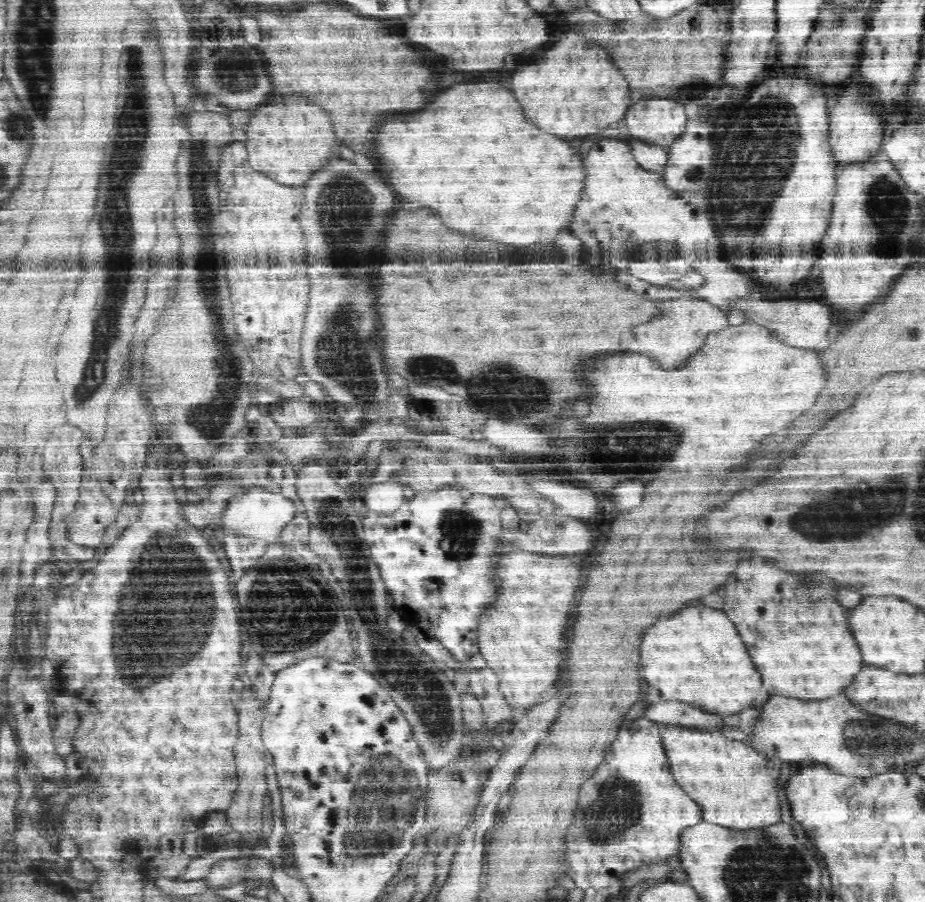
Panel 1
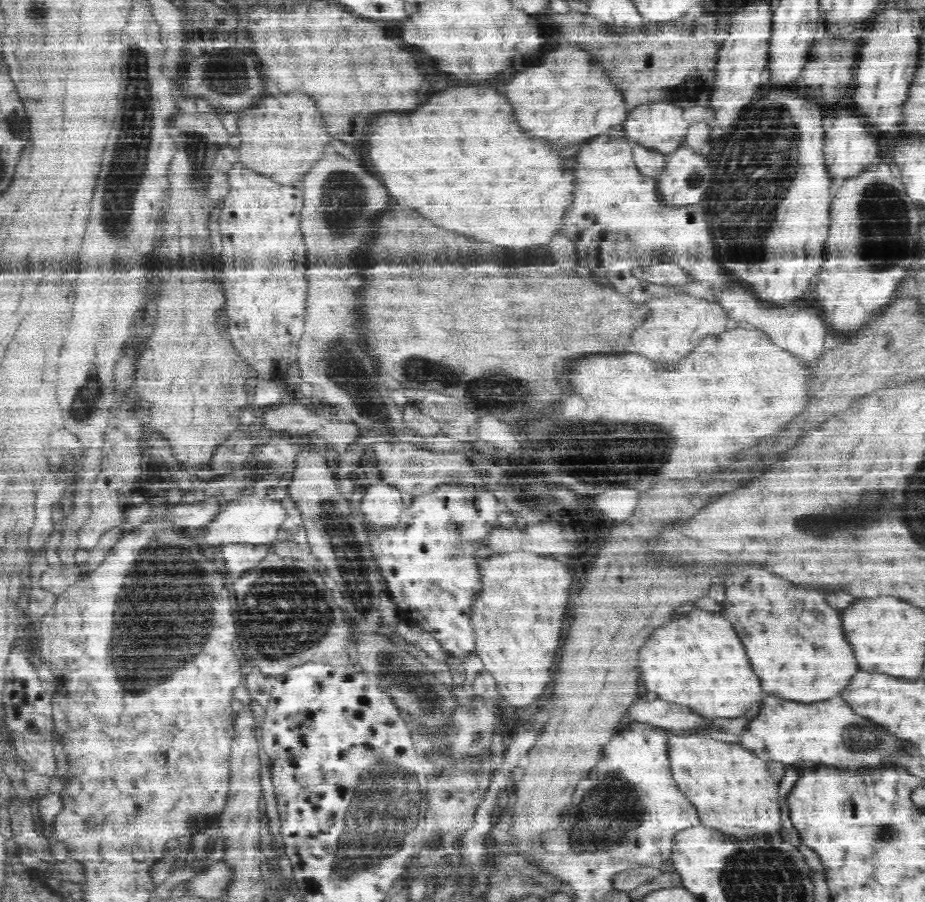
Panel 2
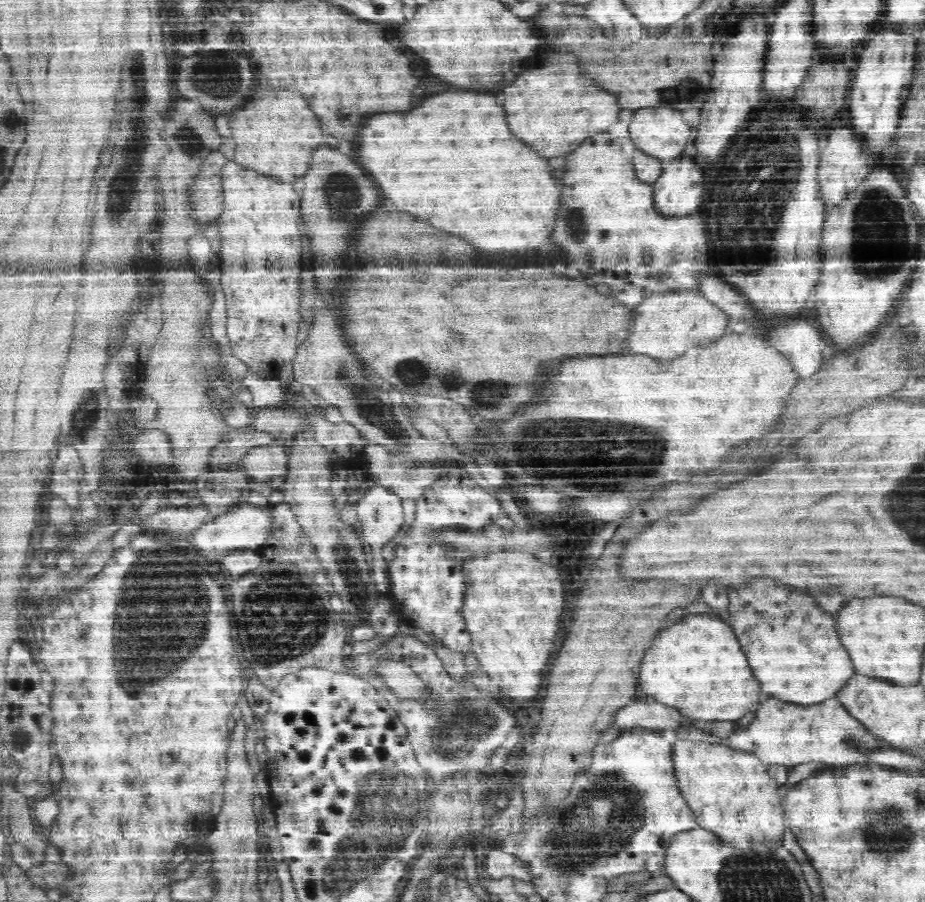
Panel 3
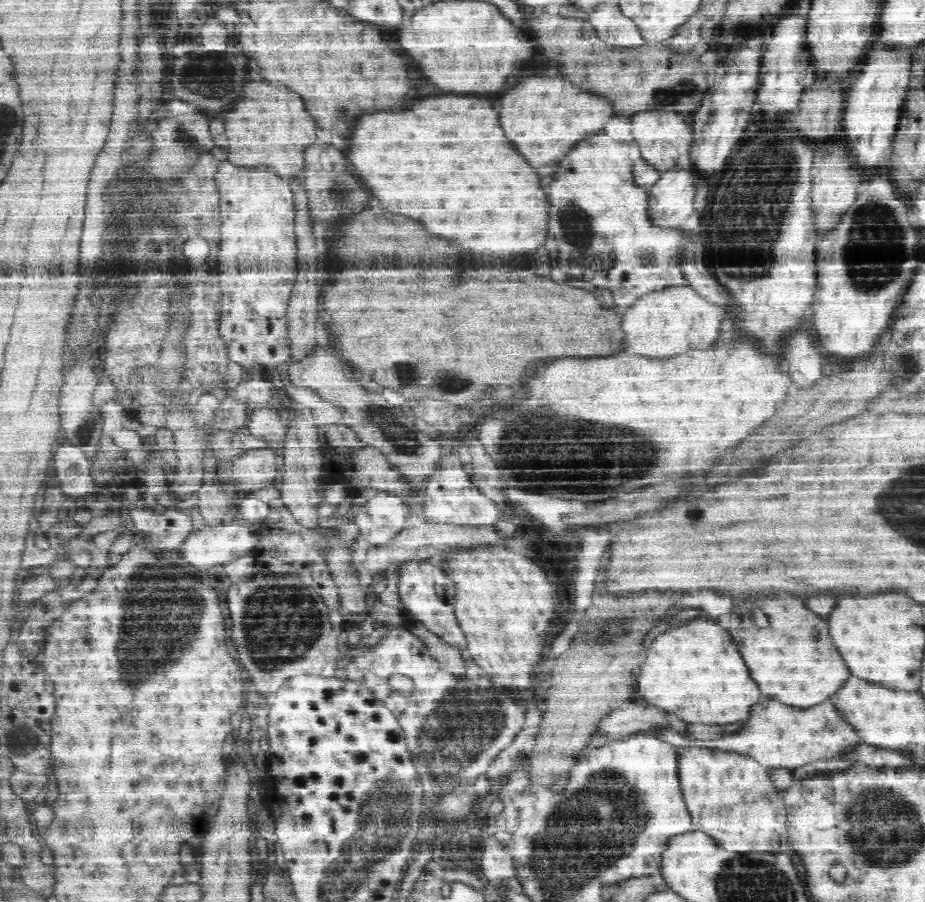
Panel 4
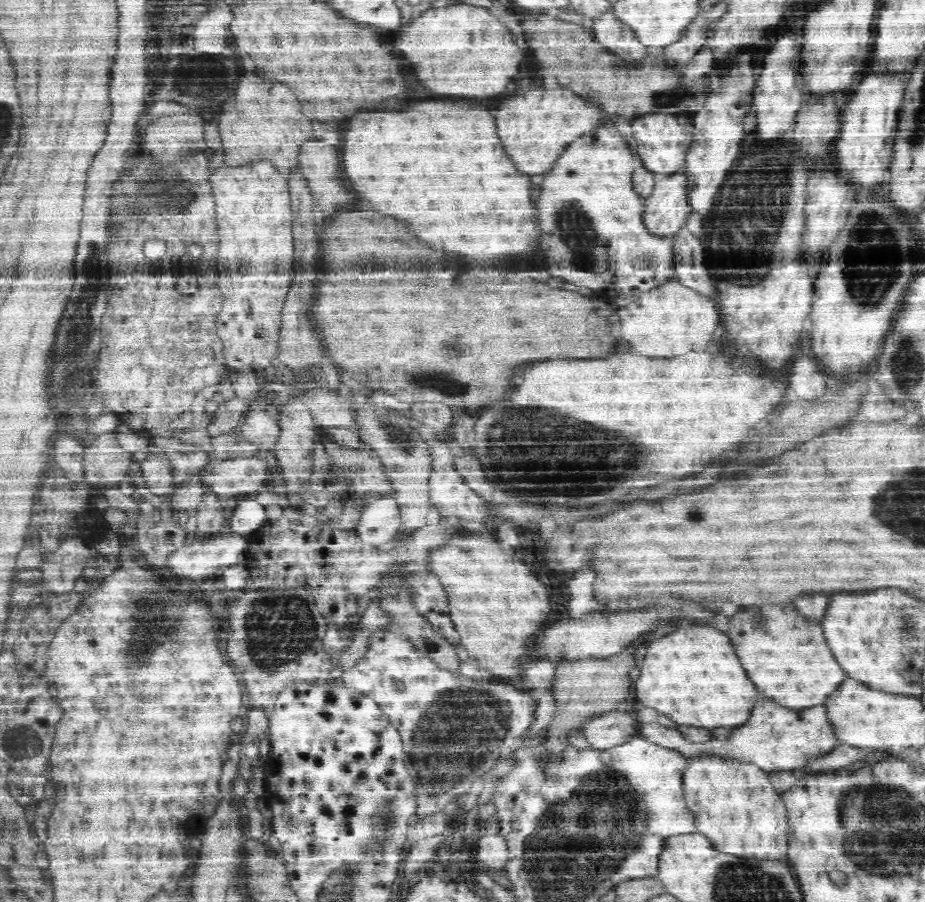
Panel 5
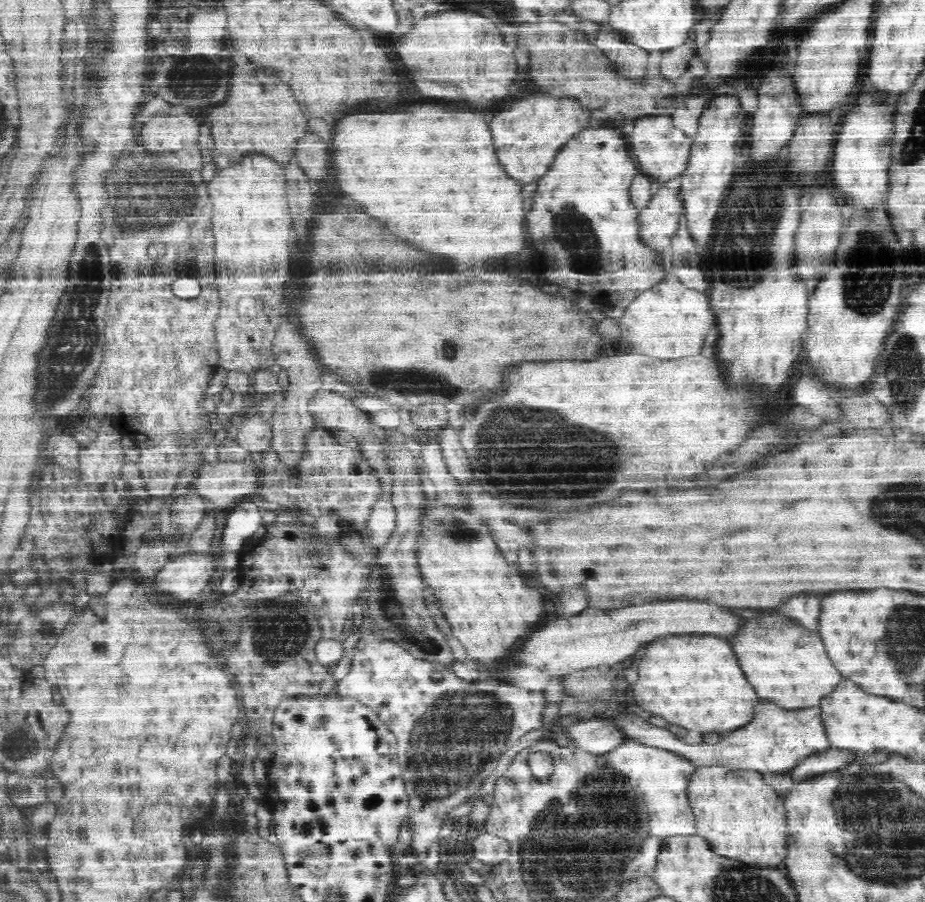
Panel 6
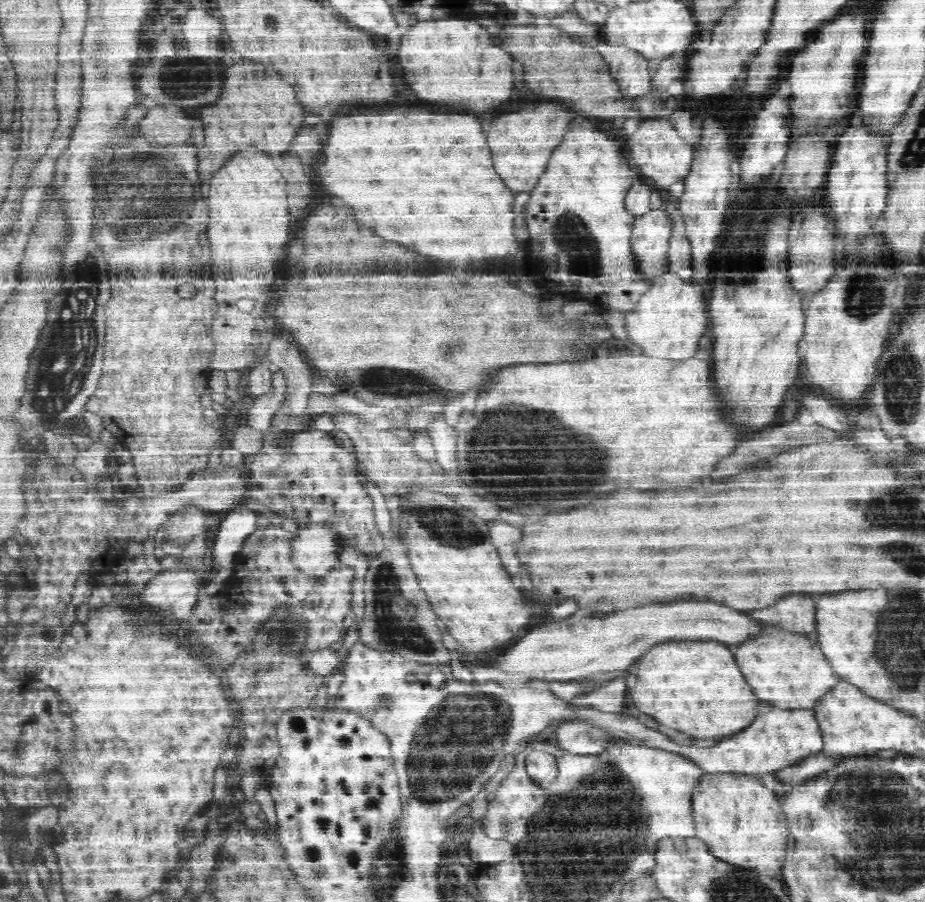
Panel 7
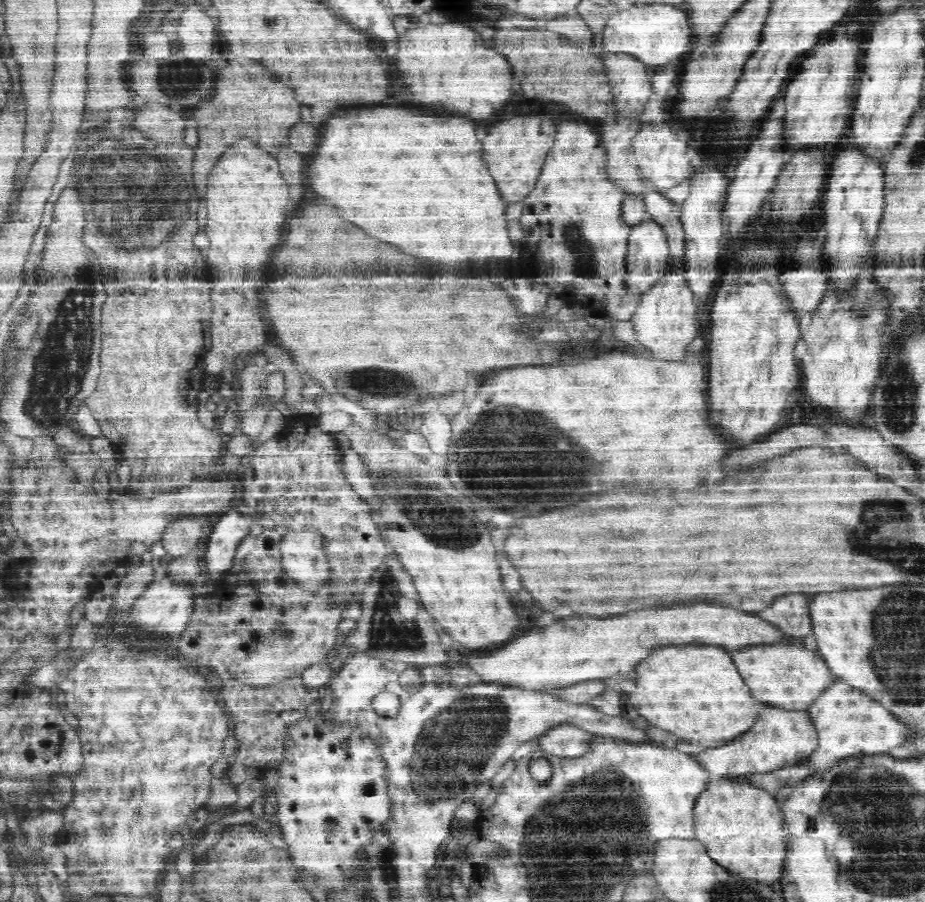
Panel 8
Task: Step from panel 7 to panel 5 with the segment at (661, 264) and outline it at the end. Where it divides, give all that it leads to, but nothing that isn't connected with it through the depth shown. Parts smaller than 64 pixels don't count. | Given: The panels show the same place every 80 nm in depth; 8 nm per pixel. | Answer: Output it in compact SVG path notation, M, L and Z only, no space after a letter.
M687 172L656 174L656 184L645 197L643 219L651 232L675 235L684 228L693 208Z

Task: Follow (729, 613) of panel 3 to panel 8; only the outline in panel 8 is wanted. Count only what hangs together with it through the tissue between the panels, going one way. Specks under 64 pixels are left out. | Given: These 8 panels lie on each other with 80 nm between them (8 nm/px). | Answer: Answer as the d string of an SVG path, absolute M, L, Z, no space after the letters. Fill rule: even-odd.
M776 642L776 644L754 644L744 650L738 650L732 654L734 662L744 676L746 684L750 686L752 694L760 702L774 704L778 708L800 709L804 706L810 708L816 698L834 682L832 670L826 666L822 656L818 652L812 652L804 646L804 642ZM812 696L812 700L810 700ZM808 698L808 700L804 700Z

